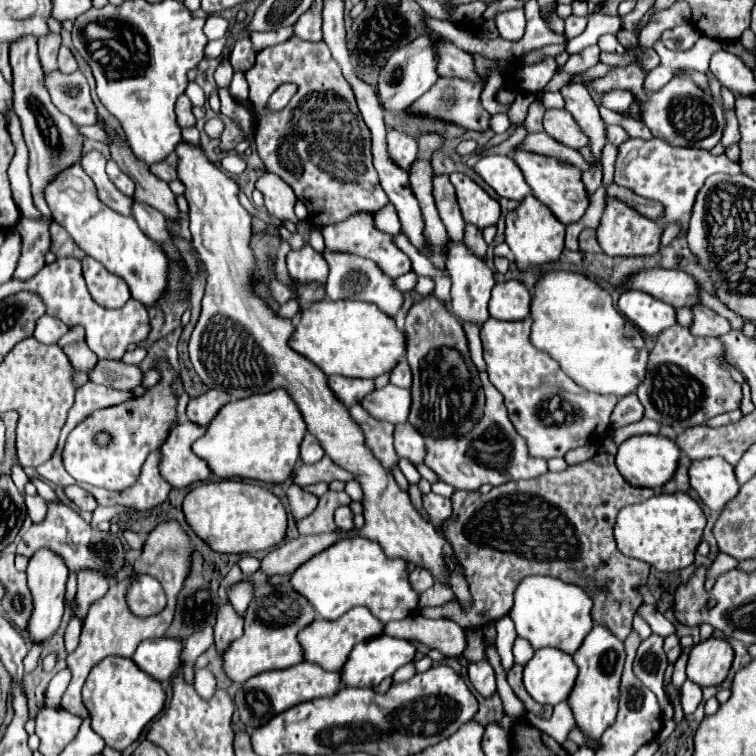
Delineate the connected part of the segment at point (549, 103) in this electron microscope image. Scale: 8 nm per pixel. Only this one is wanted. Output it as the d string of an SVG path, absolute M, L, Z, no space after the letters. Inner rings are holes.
M546 93L544 107L546 109L564 109L564 97L560 93Z

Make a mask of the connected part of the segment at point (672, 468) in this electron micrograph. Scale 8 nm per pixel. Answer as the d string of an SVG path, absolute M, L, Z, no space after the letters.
M636 435L636 437L630 437L628 441L624 441L624 445L618 447L616 467L620 469L622 477L630 485L656 489L656 487L662 487L664 483L668 483L674 477L680 457L682 457L682 451L672 439L662 437L662 435Z

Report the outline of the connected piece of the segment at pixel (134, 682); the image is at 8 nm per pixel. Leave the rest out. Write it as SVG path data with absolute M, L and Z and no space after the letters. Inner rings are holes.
M110 655L92 667L82 697L92 717L92 729L104 739L108 747L124 751L140 737L146 723L164 709L166 691L160 681L144 673L132 659Z

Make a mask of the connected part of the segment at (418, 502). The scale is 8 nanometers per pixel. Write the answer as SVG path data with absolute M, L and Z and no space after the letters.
M416 484L409 485L408 493L410 495L410 499L414 507L418 510L418 512L426 519L430 519L429 515L424 511L422 507L422 494Z

